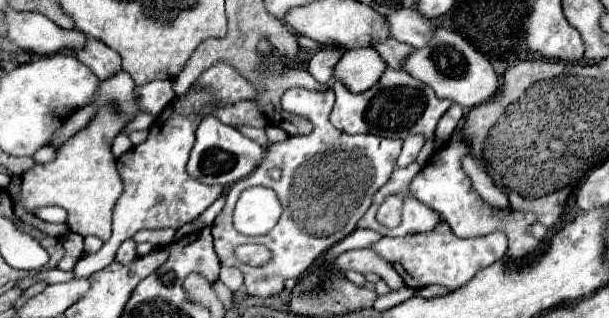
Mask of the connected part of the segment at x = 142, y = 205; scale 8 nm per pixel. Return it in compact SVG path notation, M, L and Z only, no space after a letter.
M217 62L207 68L191 90L183 96L177 96L161 114L155 118L153 126L149 128L149 138L133 146L121 158L117 158L117 170L123 180L123 194L119 196L113 209L112 235L109 242L95 254L81 256L75 264L75 278L91 276L97 270L103 270L115 260L115 252L125 238L131 238L135 232L149 228L181 228L183 224L195 220L205 208L209 208L225 190L225 186L207 186L201 184L197 178L187 174L187 160L189 152L195 142L195 130L199 122L213 112L215 106L235 104L239 100L255 100L261 90L245 80L233 66L225 62Z

